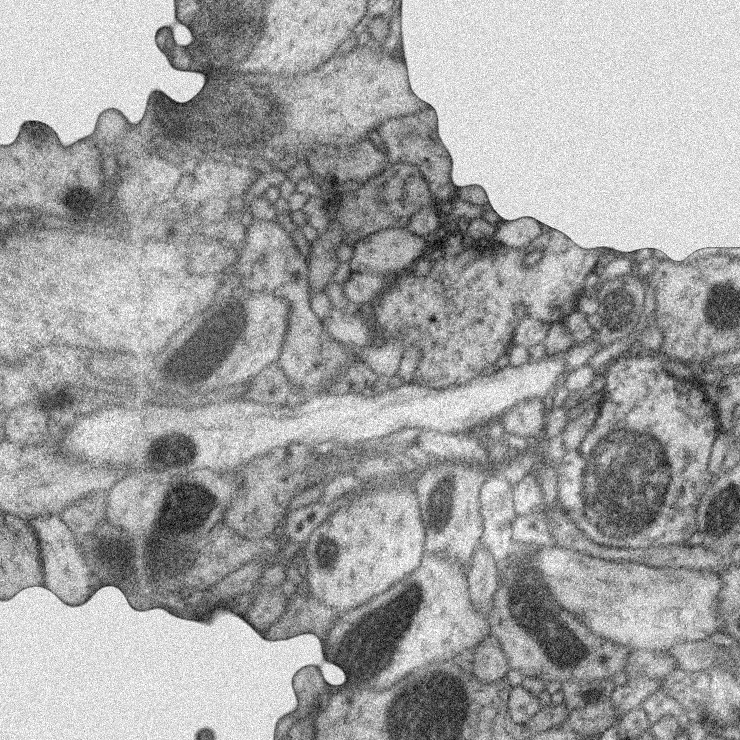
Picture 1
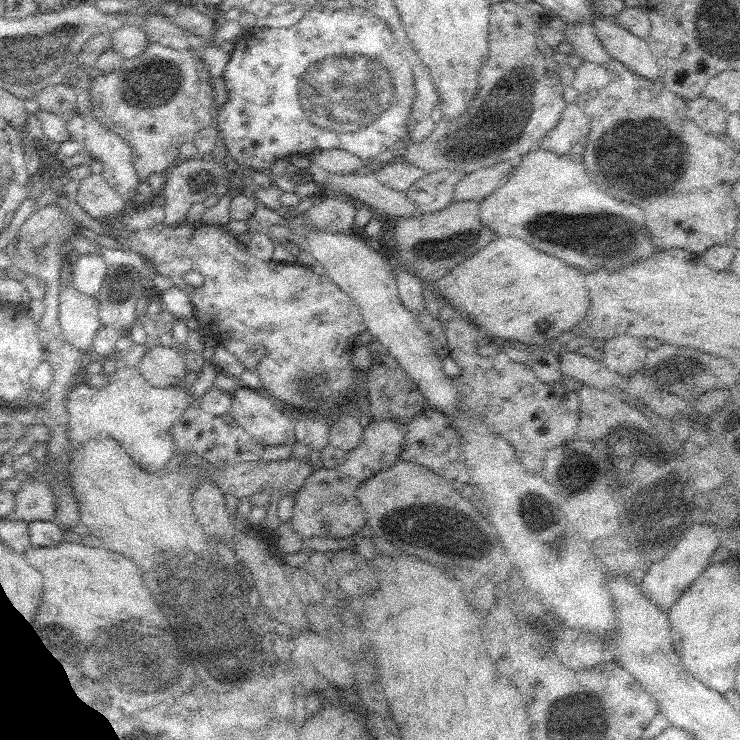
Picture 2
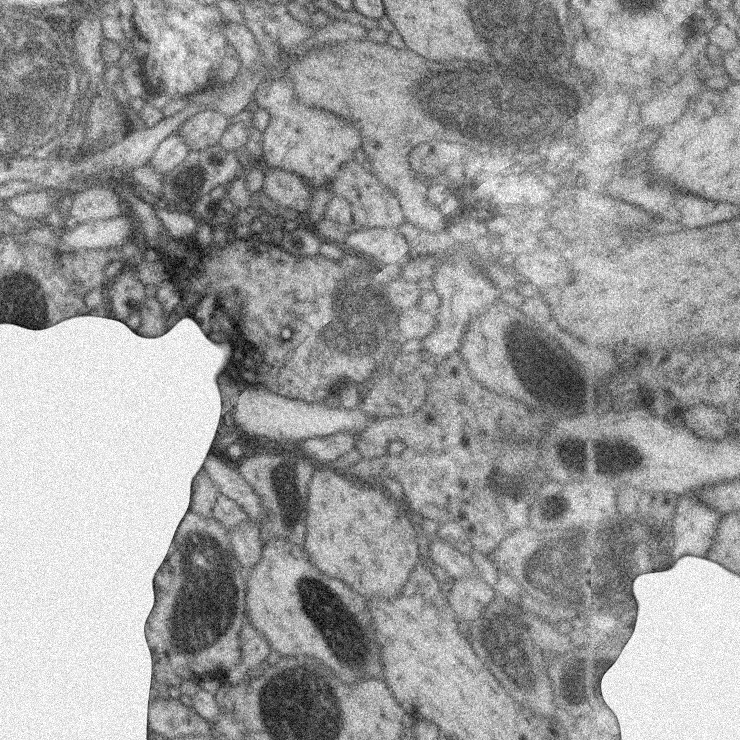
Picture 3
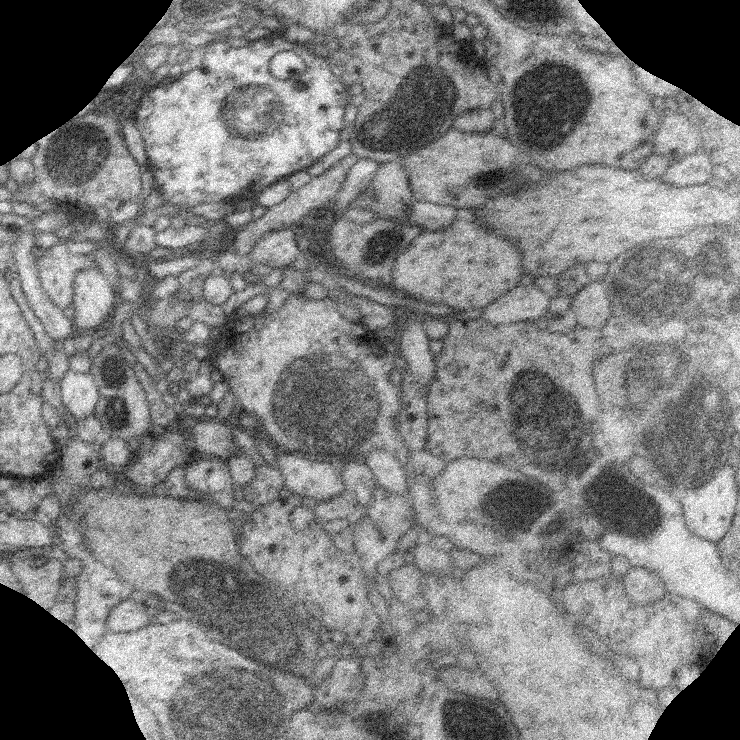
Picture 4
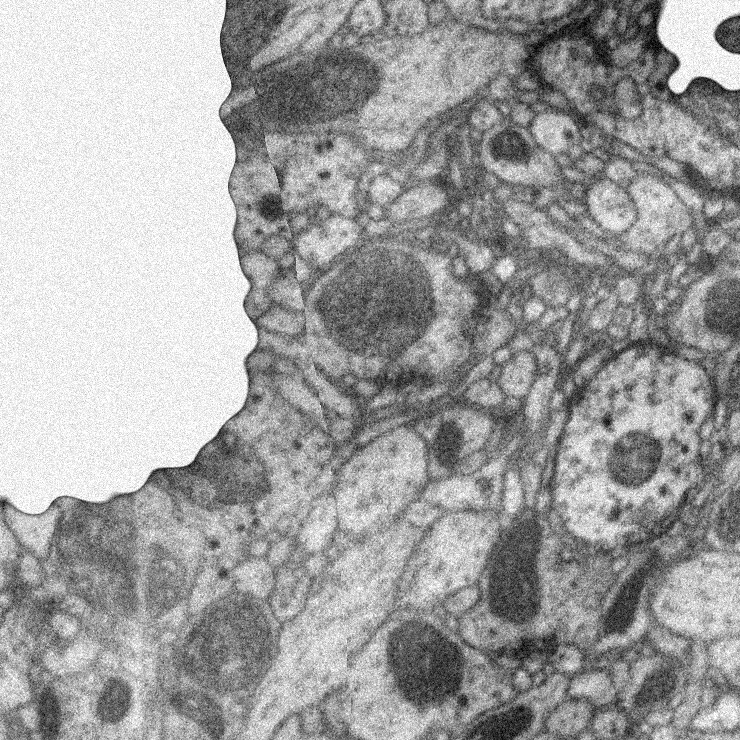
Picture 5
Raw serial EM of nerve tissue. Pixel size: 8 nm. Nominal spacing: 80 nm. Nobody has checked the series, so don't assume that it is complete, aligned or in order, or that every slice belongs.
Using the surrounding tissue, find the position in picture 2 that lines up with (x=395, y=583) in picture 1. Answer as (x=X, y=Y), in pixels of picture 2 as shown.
(x=546, y=247)

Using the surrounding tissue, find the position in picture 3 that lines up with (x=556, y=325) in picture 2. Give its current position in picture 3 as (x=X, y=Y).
(x=410, y=562)

